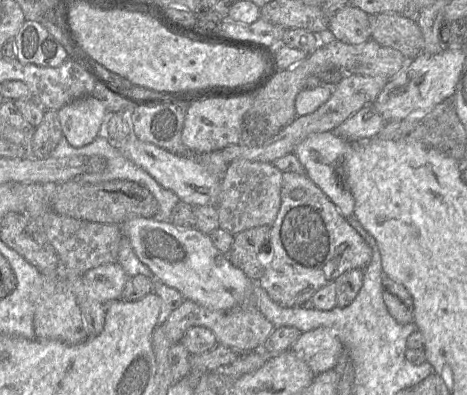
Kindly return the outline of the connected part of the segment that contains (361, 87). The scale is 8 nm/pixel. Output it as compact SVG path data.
M346 74L336 84L331 97L316 111L305 116L296 116L291 123L281 128L277 134L266 140L262 145L247 147L236 144L223 148L221 150L223 159L227 163L236 159L272 163L274 160L292 153L294 148L308 136L316 133L331 132L364 106L372 105L388 80L388 78L384 77Z

